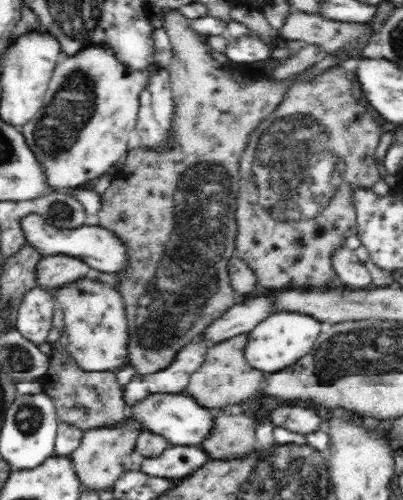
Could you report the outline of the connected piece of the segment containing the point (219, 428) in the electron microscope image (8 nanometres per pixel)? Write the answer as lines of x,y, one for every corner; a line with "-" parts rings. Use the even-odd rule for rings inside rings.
247,412
219,415
214,419
212,432
202,441
201,447
213,460
241,458
257,451
255,430
259,421

